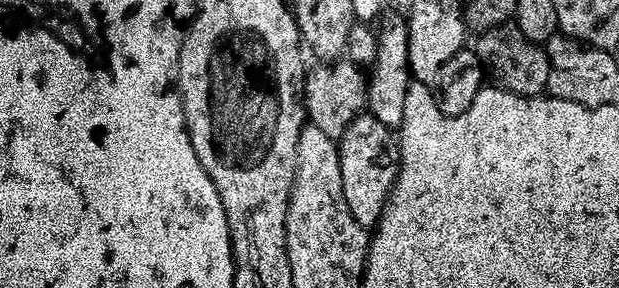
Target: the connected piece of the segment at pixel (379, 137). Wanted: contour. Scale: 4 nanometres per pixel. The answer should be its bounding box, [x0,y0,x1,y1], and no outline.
[338,111,400,231]

